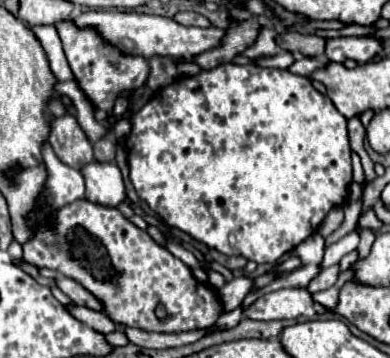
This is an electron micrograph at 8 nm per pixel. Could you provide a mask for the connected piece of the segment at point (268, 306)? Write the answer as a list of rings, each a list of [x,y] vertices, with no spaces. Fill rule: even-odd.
[[[287,288],[263,294],[251,306],[243,308],[243,316],[251,320],[293,320],[313,304],[307,288]]]

